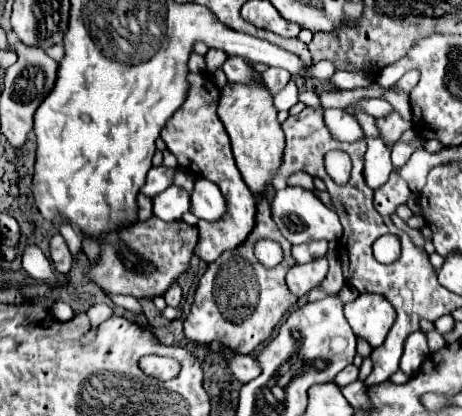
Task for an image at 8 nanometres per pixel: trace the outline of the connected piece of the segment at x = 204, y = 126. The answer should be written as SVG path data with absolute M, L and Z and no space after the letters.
M190 72L188 74L188 98L182 104L182 108L168 120L166 128L162 130L162 140L166 142L168 150L178 158L180 168L186 172L190 170L198 178L206 178L214 182L224 198L226 198L226 214L214 222L200 220L198 230L200 230L200 240L194 250L194 254L204 260L204 262L214 262L222 252L238 248L254 228L254 214L256 214L256 196L252 190L246 186L242 180L242 174L236 168L232 148L230 148L230 138L218 120L216 108L220 100L220 88L214 84L212 76L208 72Z

